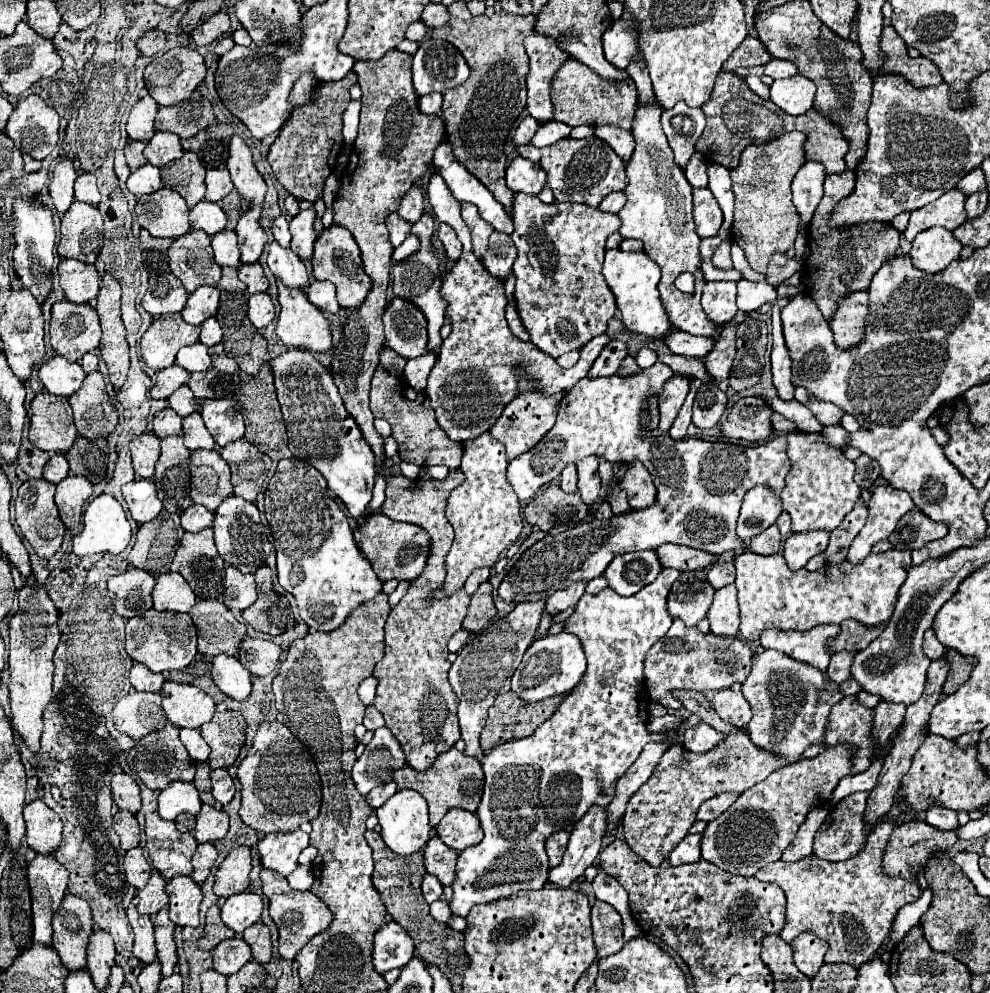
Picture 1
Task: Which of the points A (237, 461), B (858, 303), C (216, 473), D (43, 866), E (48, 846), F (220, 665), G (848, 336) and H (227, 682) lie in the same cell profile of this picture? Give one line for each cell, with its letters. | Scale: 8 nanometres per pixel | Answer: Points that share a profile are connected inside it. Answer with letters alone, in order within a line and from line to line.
A
B G
C
D
E
F H

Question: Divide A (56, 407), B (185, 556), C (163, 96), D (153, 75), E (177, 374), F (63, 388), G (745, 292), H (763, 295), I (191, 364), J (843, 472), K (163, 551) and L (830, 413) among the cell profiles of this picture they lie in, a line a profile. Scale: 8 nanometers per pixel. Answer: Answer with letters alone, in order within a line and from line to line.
A
B
C D
E
F
G H
I
J
K
L

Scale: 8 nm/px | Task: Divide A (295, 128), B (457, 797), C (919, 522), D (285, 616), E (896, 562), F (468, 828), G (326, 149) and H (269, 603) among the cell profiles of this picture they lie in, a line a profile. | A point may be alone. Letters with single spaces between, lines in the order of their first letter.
A G
B
C
D H
E
F

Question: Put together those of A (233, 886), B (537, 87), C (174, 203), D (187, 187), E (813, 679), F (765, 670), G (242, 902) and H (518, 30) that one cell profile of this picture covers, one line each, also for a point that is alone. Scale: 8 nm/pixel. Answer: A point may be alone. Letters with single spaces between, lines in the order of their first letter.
A
B
C
D
E F
G
H

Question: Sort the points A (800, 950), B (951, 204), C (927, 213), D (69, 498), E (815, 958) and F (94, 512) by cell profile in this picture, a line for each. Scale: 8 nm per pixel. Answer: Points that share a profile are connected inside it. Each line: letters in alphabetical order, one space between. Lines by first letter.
A E
B C
D
F

